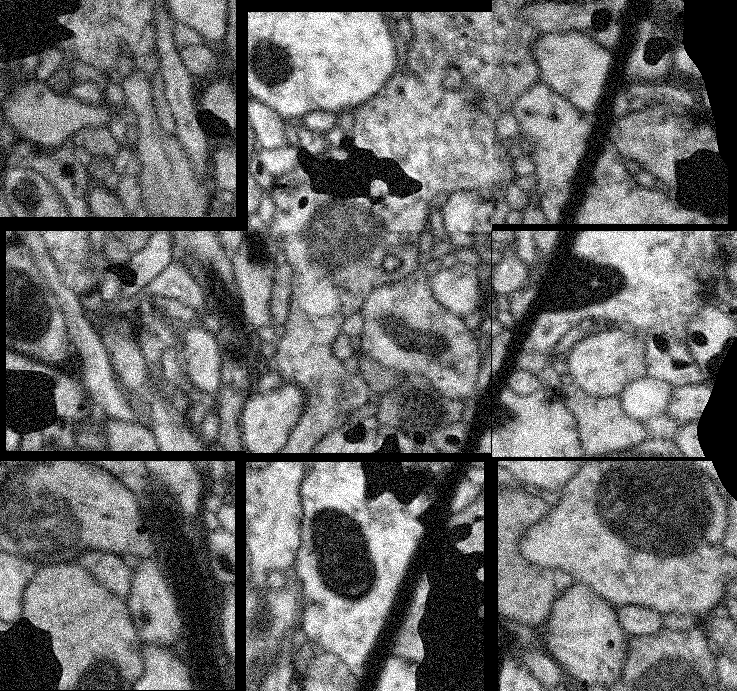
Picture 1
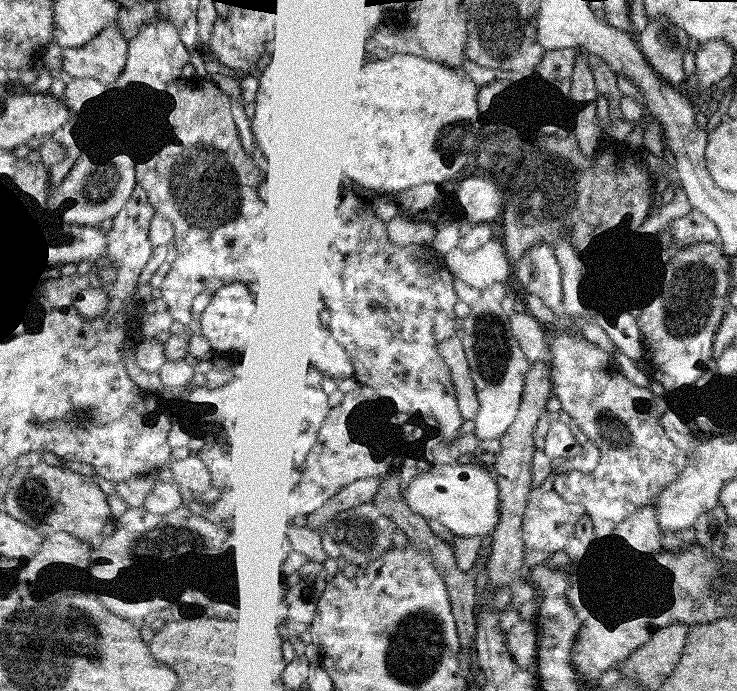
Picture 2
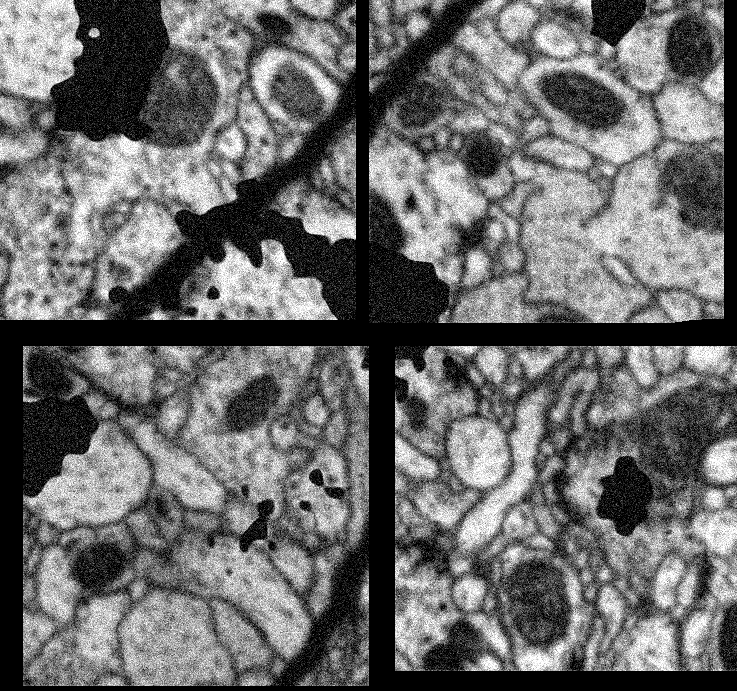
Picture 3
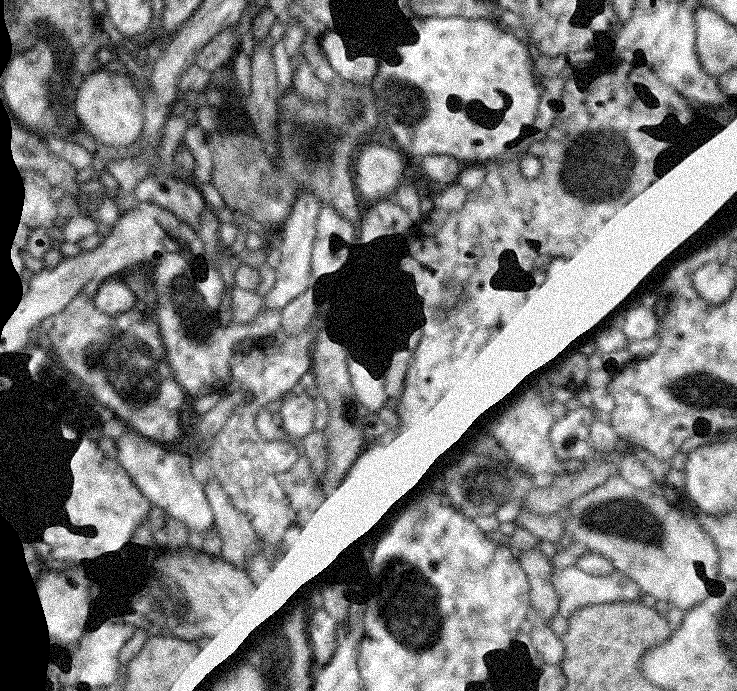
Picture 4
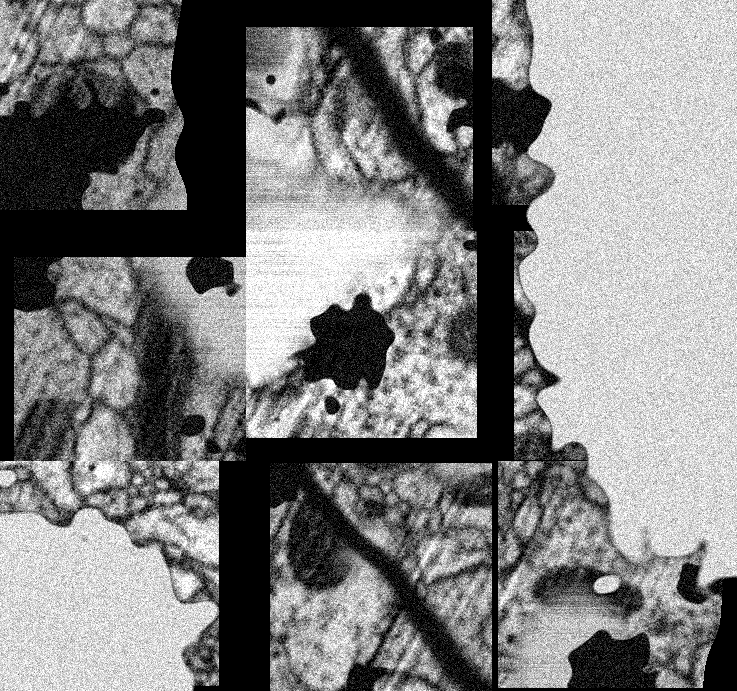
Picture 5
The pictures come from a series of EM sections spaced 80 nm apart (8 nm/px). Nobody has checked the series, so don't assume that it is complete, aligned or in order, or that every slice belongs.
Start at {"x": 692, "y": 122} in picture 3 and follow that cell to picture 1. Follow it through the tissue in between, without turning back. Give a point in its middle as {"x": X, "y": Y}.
{"x": 604, "y": 427}

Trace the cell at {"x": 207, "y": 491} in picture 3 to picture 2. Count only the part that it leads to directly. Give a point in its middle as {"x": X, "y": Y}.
{"x": 711, "y": 464}

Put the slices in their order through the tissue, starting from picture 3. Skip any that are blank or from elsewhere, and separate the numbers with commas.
3, 2, 4, 5, 1

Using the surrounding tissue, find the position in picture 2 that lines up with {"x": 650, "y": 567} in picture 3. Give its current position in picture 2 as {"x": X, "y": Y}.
{"x": 565, "y": 275}

